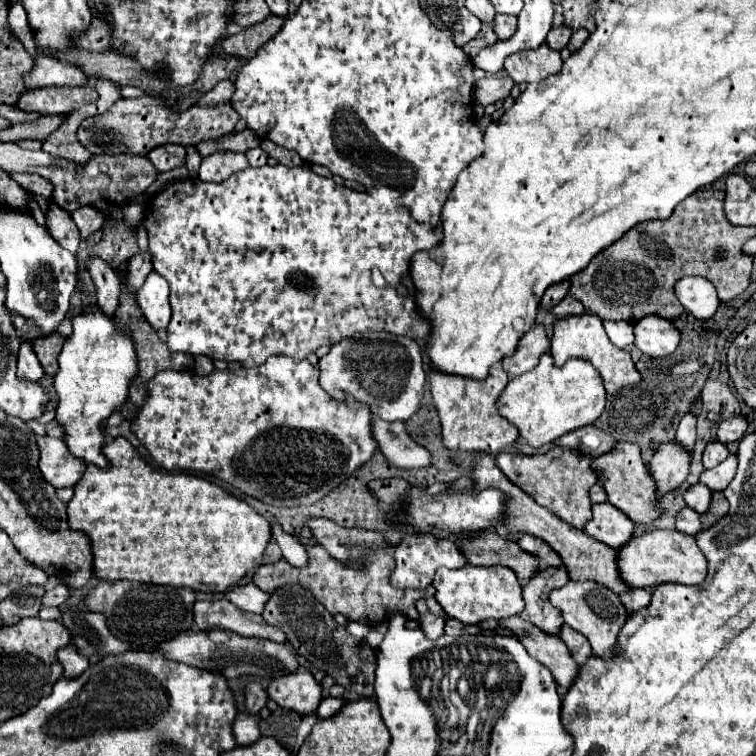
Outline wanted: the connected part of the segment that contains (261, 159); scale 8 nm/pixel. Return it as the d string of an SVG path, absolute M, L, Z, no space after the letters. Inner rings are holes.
M260 147L248 150L246 156L250 167L262 167L262 165L266 165L266 161L268 161L266 151L262 151ZM260 153L262 153L262 155L260 155Z

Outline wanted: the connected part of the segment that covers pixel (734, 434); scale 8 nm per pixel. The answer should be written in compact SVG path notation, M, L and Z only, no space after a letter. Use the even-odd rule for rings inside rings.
M732 417L732 419L726 419L720 423L718 427L718 441L722 443L734 443L734 441L740 441L744 435L746 435L746 419L744 417Z

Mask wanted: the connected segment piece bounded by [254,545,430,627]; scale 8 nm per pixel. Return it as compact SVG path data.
M304 545L304 549L308 553L308 565L306 567L294 567L286 559L280 559L278 563L272 563L272 565L262 565L262 567L258 567L258 571L254 575L254 585L258 585L262 591L274 593L288 583L300 583L332 615L342 613L348 621L374 625L374 627L388 621L390 615L394 615L394 613L400 613L406 619L418 619L420 617L418 611L416 611L416 601L422 599L422 597L428 597L430 593L428 591L396 589L396 587L390 585L390 575L394 571L392 549L382 549L382 547L370 549L364 557L362 569L354 569L354 567L348 567L348 565L336 561L320 545Z

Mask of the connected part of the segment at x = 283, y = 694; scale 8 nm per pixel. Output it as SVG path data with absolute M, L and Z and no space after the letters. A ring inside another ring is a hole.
M298 667L298 671L288 673L282 679L272 679L268 685L268 697L280 707L312 713L322 699L322 687L306 667Z

